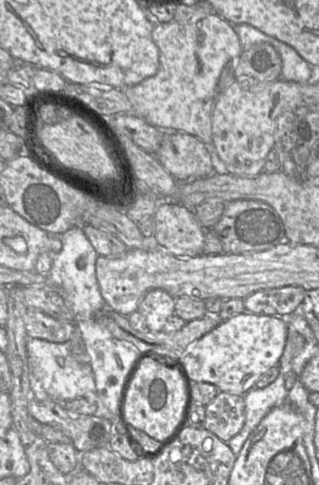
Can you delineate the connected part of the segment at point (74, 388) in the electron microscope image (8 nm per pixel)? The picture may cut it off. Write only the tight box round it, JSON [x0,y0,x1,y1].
[26,338,98,403]

